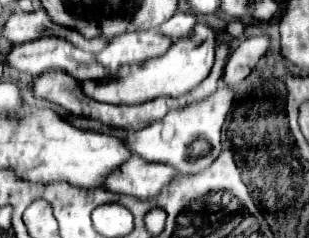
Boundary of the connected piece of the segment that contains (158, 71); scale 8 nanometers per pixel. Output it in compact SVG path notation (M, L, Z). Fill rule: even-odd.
M197 22L193 32L189 36L175 38L163 56L151 58L143 64L123 66L111 78L111 82L87 80L87 82L83 82L83 90L87 96L91 96L99 102L109 102L109 104L143 104L157 96L179 98L179 96L191 92L197 84L201 84L207 78L207 74L211 72L213 56L215 56L215 40L217 40L217 34L209 26Z

